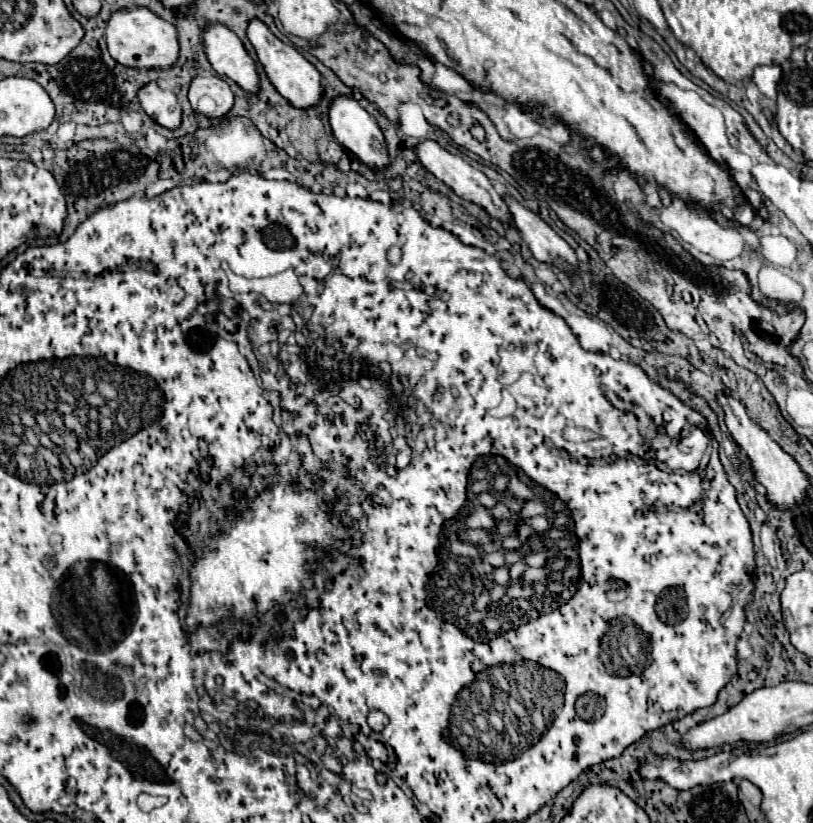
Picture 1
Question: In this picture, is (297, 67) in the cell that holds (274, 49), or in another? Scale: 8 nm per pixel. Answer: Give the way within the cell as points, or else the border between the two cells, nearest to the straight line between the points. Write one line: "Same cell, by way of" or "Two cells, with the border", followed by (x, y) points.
Same cell, by way of (280, 64), (295, 71)

